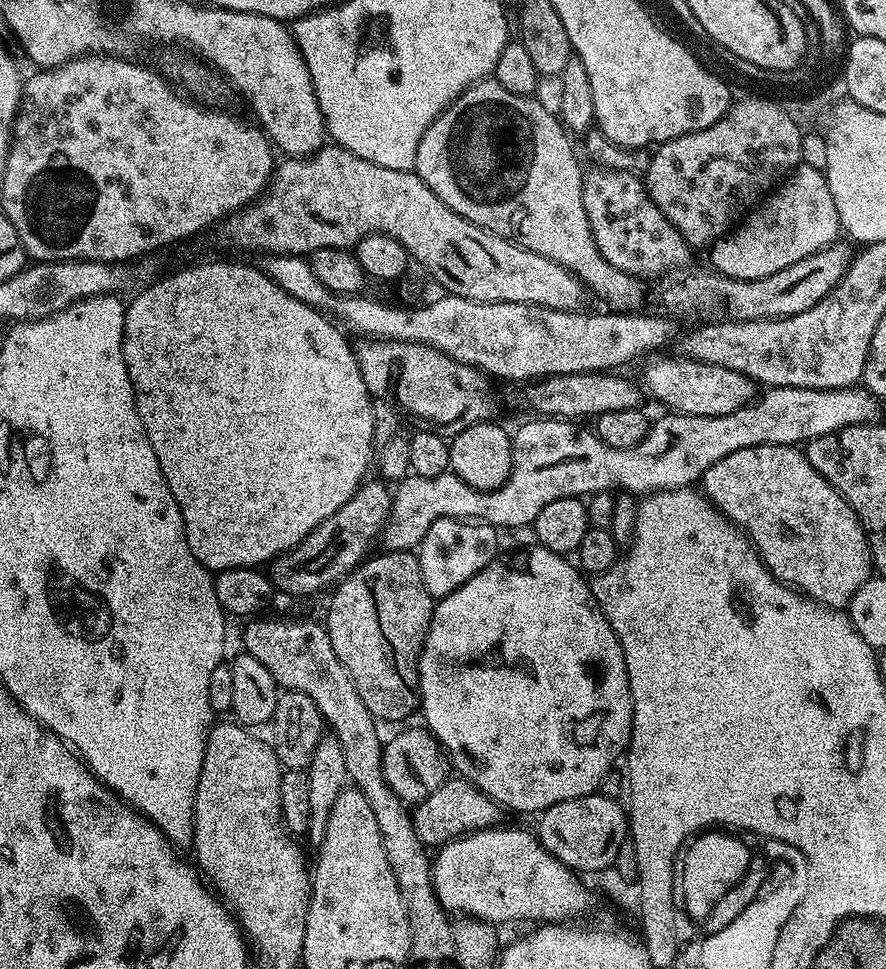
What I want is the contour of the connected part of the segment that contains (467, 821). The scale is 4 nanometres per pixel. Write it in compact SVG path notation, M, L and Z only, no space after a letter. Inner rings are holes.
M449 778L434 794L415 805L412 825L425 846L443 846L457 834L473 834L495 829L500 824L501 805L497 804L482 789L463 778Z

